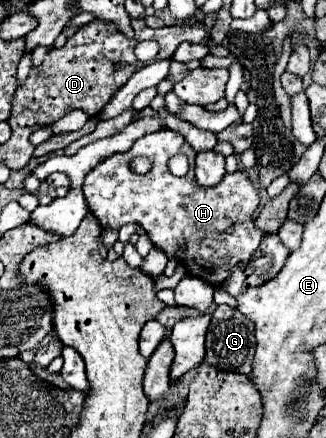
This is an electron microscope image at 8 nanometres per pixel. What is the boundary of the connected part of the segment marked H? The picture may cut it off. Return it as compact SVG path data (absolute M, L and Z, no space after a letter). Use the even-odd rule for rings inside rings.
M163 128L135 140L131 150L111 154L109 158L101 160L85 176L83 194L89 210L95 214L103 230L119 230L121 226L135 222L145 228L151 242L157 248L163 248L169 258L179 256L189 274L219 286L235 264L247 264L249 256L265 236L253 226L251 218L259 204L259 190L241 170L225 174L215 190L205 190L197 184L193 168L195 150L179 132ZM179 152L187 154L189 158L189 172L181 178L173 176L167 168L169 158ZM137 156L151 160L151 170L147 174L137 174L131 170L131 162ZM179 246L183 248L183 254L179 254Z

